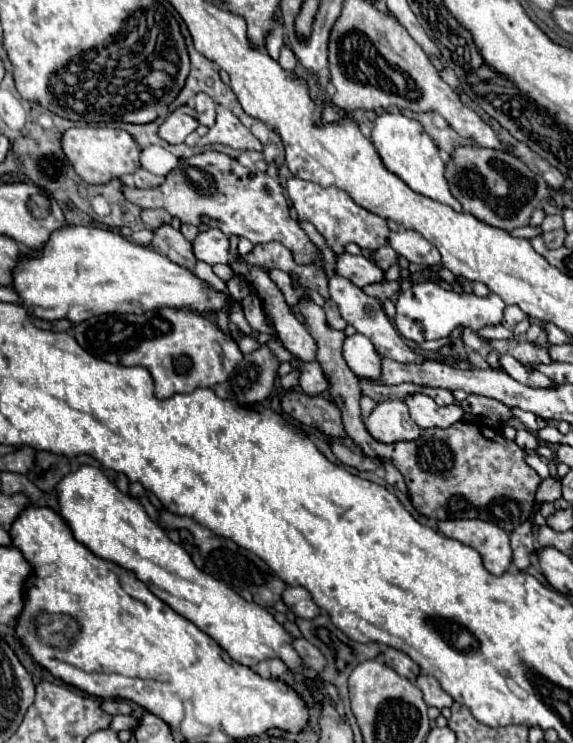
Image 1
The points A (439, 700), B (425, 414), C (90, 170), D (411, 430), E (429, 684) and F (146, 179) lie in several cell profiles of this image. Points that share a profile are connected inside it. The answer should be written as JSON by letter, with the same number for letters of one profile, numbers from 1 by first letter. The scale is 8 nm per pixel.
{"A":1,"B":2,"C":3,"D":4,"E":1,"F":5}

